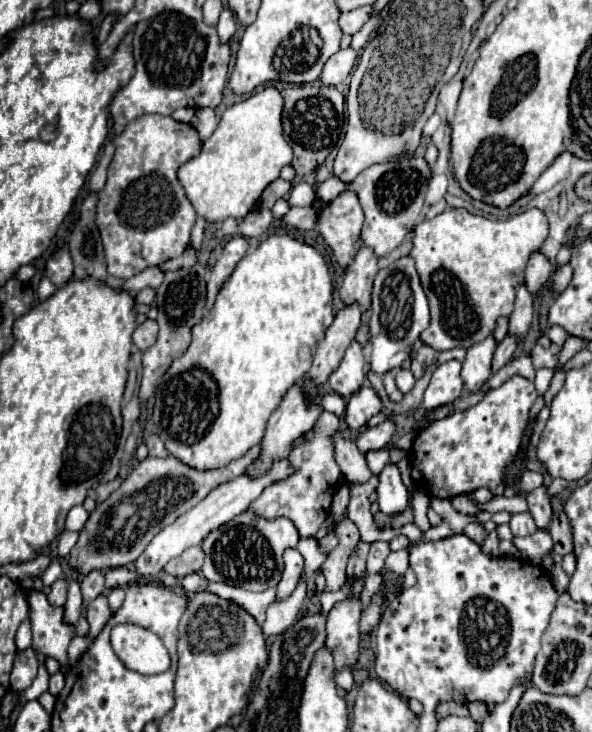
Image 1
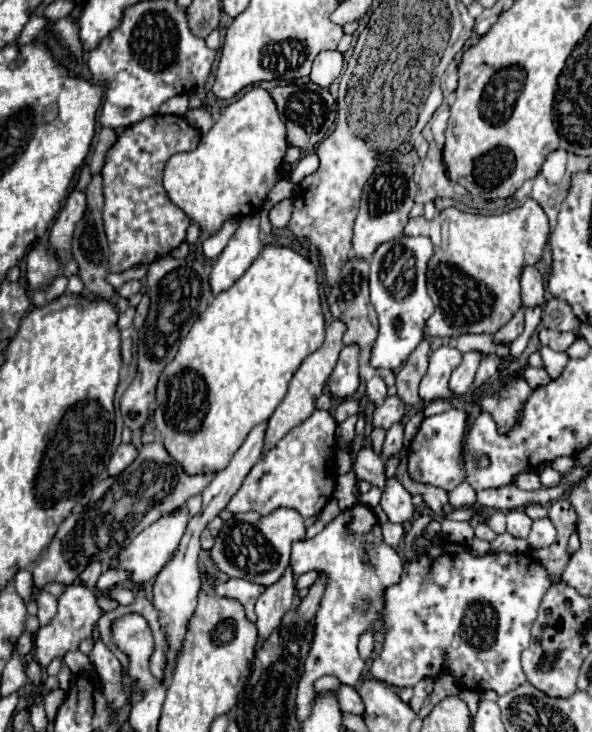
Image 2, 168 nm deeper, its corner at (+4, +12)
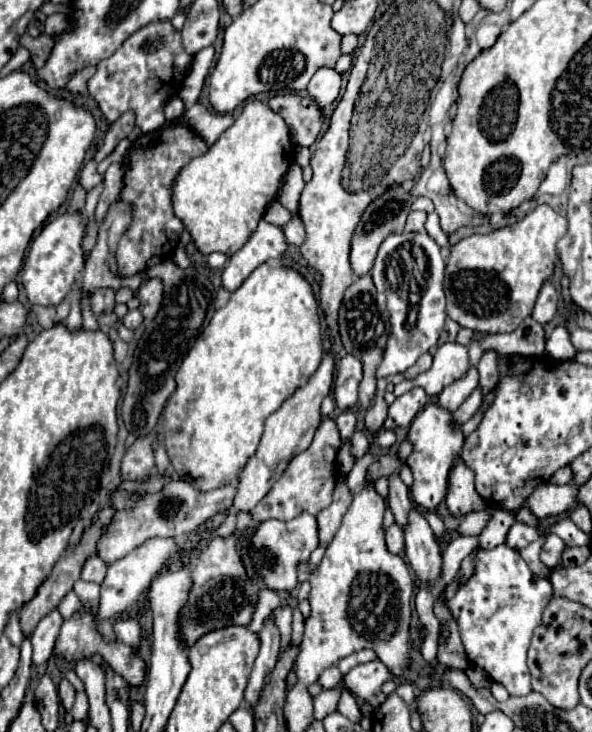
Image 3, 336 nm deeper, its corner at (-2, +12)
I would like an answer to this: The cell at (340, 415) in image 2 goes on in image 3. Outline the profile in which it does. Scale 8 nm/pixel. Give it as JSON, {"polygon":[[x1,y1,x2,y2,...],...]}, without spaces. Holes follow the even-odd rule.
{"polygon":[[345,410,345,412,341,412,341,414,335,418,335,422,337,422,339,434,341,434,343,440,347,440,347,438,353,436,353,432,355,432,355,422,357,422,353,410]]}

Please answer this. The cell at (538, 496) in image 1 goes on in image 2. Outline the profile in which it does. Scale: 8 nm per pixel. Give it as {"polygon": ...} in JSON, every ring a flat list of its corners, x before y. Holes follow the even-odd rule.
{"polygon":[[535,520,533,522,533,528,531,528,531,534,527,538,529,546,533,550,539,550,539,548,547,548,551,546,555,540,555,526,551,524,551,520]]}

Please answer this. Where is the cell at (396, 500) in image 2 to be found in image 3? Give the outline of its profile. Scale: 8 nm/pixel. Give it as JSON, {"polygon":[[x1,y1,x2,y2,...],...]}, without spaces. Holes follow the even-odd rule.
{"polygon":[[411,508,409,516,407,516,407,524,403,526,403,534,405,534,405,546,407,546,405,554,409,558,409,564,415,572,415,576,421,578,423,584,433,584,441,574,441,556,439,556,441,548,435,542,433,532,431,532,431,528,429,528,429,524,427,524,427,520,419,508]]}

